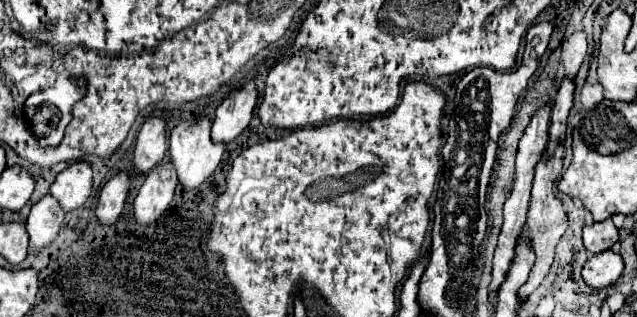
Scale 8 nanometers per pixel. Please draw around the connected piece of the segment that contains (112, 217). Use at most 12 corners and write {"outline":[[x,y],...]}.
{"outline":[[124,172],[106,182],[96,206],[102,226],[120,218],[130,180]]}

